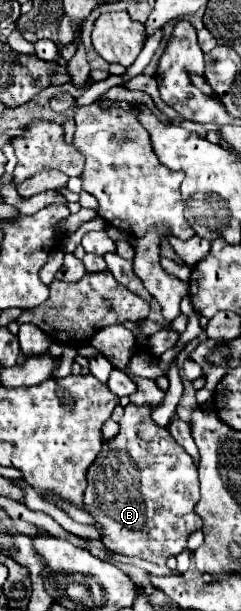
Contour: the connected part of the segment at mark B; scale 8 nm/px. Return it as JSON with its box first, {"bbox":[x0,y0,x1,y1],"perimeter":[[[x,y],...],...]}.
{"bbox":[85,404,201,564],"perimeter":[[[129,404],[127,408],[133,408],[133,410],[125,410],[125,414],[123,414],[123,418],[121,418],[121,430],[119,430],[119,434],[117,434],[115,438],[111,438],[111,440],[105,440],[105,442],[103,442],[103,448],[101,448],[101,452],[97,454],[97,460],[93,460],[93,464],[91,464],[89,470],[87,470],[85,510],[95,518],[95,528],[99,530],[101,540],[103,540],[103,544],[105,544],[109,550],[113,550],[113,552],[117,552],[117,554],[123,554],[123,556],[139,556],[139,558],[149,560],[149,562],[155,562],[155,564],[165,564],[171,554],[183,552],[183,550],[187,548],[187,536],[189,536],[191,532],[195,532],[195,530],[201,528],[201,518],[199,518],[199,516],[195,514],[195,510],[193,510],[195,504],[197,504],[197,500],[199,500],[197,466],[195,466],[195,462],[191,460],[191,456],[171,438],[169,430],[159,428],[159,426],[151,420],[151,412],[149,412],[147,406],[133,406],[133,404]]]}

